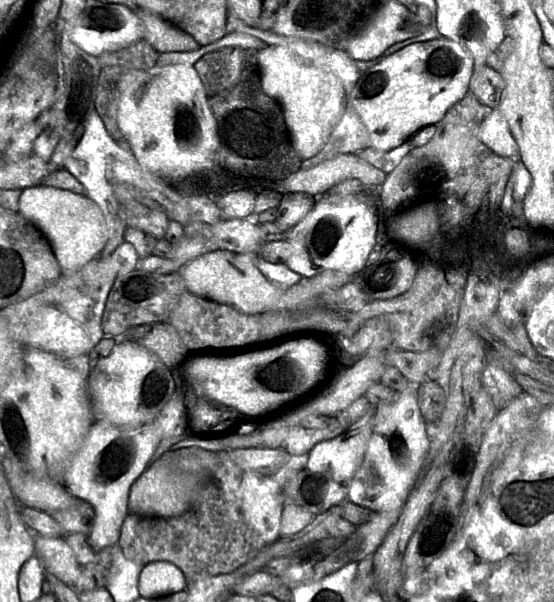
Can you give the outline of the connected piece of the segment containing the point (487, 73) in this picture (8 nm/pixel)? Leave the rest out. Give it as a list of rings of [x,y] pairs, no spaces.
[[[488,65],[473,71],[470,80],[470,92],[486,107],[495,109],[499,103],[504,81],[499,72]]]

